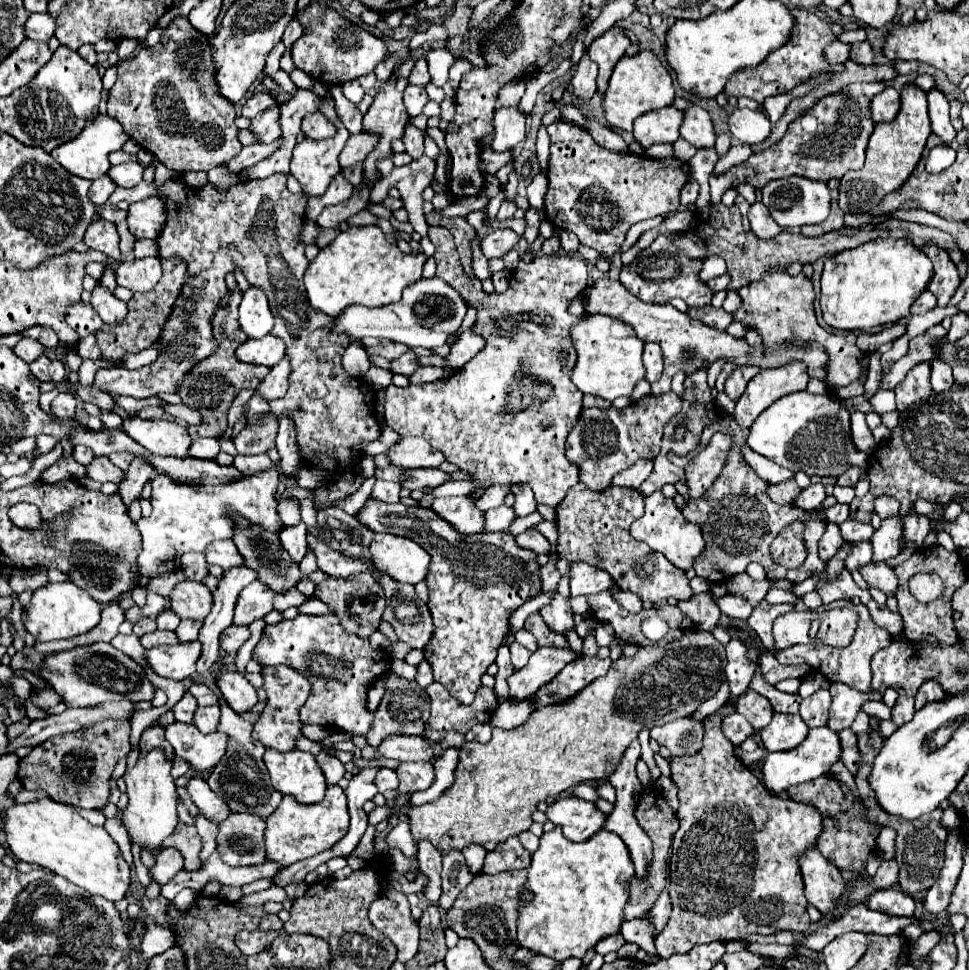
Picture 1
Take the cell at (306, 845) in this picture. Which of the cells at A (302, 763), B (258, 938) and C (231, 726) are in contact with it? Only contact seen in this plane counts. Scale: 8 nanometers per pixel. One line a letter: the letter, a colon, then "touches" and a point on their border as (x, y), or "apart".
A: touches (307, 803)
B: apart
C: touches (275, 809)

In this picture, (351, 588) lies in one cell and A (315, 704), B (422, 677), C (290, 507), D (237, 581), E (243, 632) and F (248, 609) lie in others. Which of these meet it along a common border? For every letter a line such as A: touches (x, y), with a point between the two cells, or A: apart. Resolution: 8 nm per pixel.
A: touches (347, 629)
B: apart
C: apart
D: apart
E: apart
F: apart

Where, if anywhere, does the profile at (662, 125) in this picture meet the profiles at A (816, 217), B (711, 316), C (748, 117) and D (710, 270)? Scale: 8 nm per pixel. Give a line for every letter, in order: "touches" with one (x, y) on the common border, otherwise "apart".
A: apart
B: apart
C: apart
D: apart

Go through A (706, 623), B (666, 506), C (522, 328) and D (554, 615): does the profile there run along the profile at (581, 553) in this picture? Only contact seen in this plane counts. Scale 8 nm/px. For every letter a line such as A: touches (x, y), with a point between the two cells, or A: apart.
A: touches (687, 600)
B: touches (649, 545)
C: touches (565, 494)
D: apart

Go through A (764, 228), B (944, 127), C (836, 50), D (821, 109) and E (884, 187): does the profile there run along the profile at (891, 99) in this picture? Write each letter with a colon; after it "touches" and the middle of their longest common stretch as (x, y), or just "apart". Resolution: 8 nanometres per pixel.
A: apart
B: apart
C: apart
D: touches (871, 102)
E: touches (897, 112)

